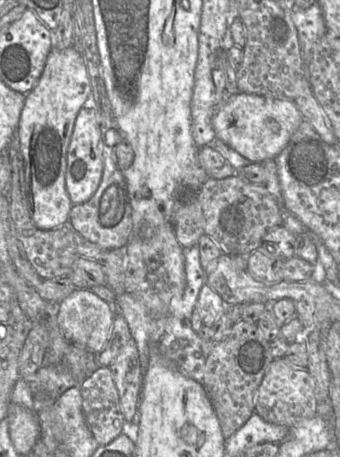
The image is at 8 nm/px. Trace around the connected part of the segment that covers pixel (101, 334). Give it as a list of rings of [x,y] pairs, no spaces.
[[[76,289],[57,304],[56,315],[57,324],[68,341],[97,355],[108,341],[115,312],[96,294],[86,289]]]

